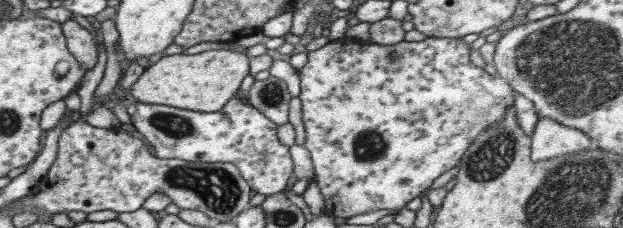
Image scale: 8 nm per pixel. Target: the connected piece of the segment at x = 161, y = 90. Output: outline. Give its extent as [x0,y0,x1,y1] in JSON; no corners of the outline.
[131,49,248,113]

